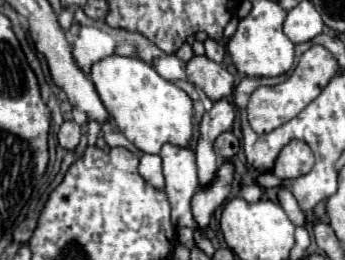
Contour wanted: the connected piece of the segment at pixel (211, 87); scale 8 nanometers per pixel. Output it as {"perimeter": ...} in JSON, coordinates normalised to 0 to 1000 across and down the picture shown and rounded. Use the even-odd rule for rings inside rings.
{"perimeter":[[[559,219],[542,258],[542,312],[577,335],[612,388],[658,381],[675,358],[675,288],[600,219]]]}

